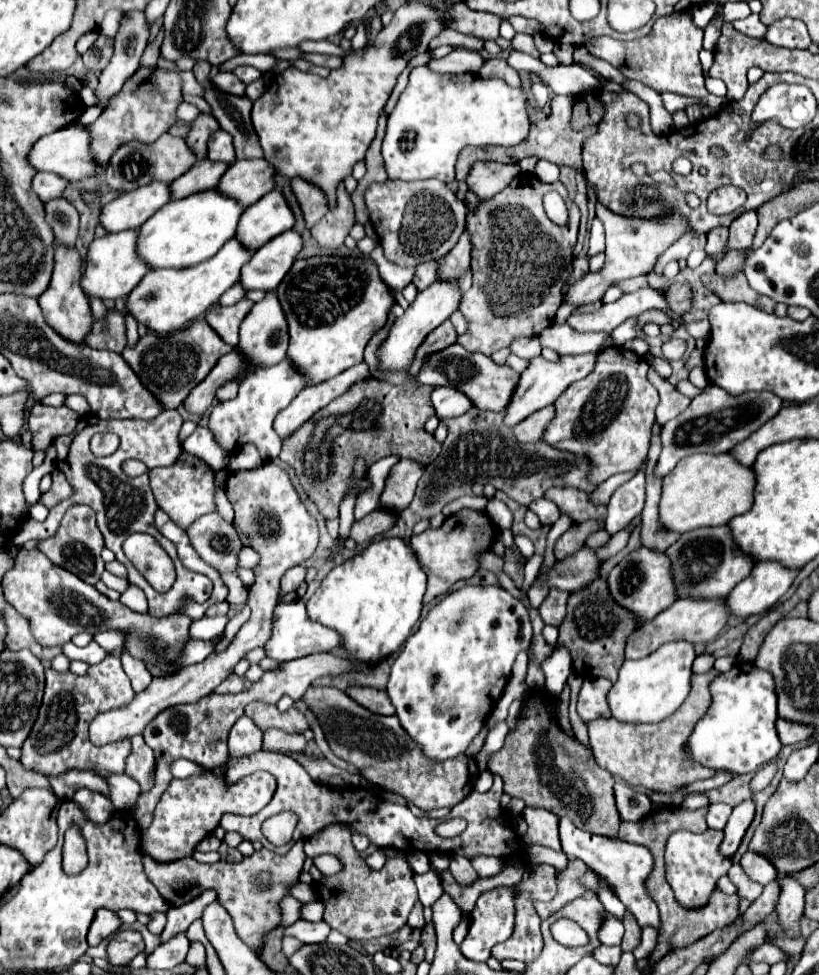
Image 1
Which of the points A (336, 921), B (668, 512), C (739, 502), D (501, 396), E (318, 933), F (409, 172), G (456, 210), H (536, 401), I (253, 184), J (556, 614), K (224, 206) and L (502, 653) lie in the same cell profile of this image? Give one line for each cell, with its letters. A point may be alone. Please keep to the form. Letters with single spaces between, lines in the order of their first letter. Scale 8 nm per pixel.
A
B C
D
E
F
G
H
I
J
K
L

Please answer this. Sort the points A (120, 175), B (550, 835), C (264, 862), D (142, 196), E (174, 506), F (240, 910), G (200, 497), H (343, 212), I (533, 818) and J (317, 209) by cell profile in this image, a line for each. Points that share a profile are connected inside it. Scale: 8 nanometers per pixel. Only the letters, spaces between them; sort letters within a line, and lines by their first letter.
A
B I
C F
D
E G
H
J

